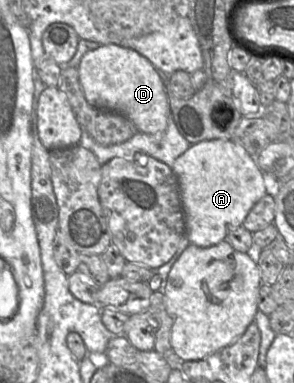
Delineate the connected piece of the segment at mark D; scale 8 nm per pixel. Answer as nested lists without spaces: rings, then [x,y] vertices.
[[[117,44],[100,45],[84,54],[78,73],[90,106],[124,115],[141,133],[161,134],[166,130],[171,111],[162,73],[134,49]]]

